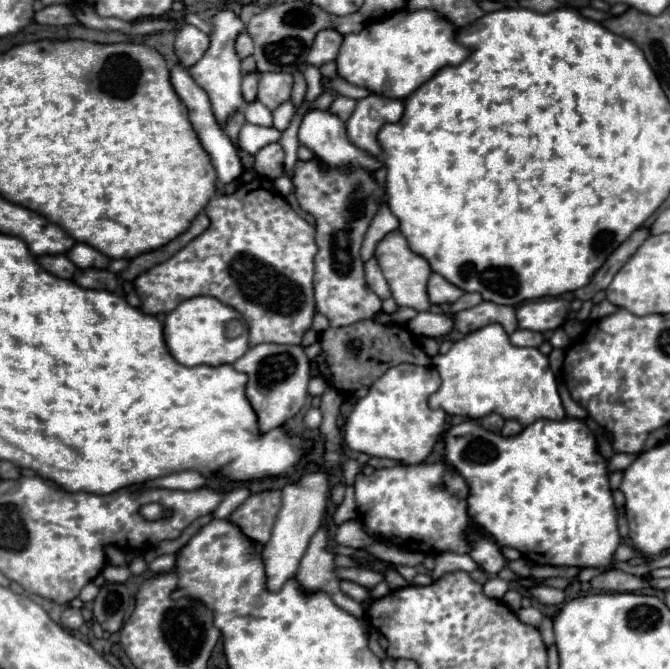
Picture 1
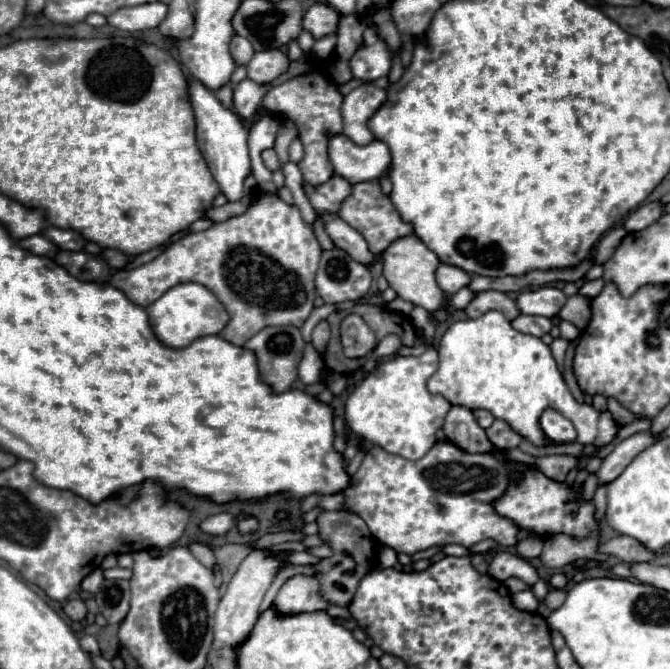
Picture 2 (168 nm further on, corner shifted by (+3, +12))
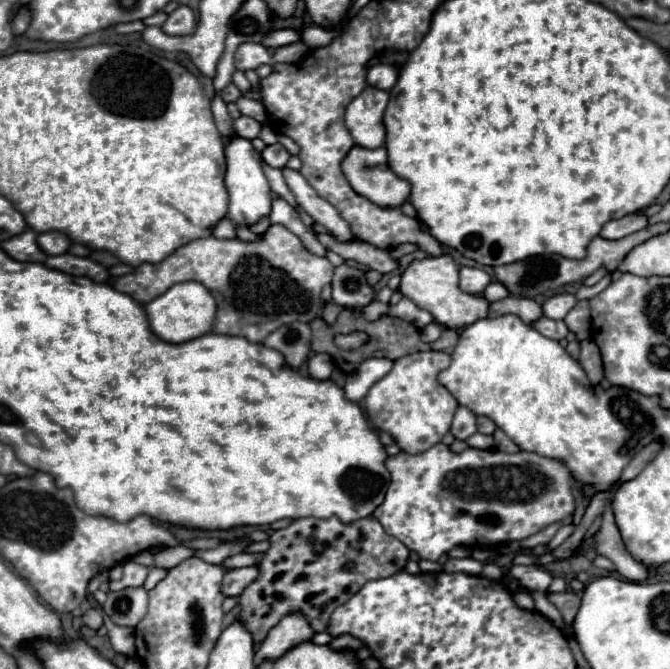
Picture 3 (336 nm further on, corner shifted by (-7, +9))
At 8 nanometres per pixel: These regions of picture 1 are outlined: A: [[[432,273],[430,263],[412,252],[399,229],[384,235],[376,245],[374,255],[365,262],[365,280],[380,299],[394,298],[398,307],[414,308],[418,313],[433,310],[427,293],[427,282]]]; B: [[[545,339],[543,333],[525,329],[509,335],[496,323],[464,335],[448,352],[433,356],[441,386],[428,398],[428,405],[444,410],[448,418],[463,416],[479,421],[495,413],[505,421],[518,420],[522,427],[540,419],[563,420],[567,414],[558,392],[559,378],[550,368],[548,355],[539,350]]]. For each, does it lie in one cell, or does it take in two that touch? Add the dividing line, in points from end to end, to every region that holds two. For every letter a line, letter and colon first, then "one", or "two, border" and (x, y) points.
A: two, border (374, 257), (379, 270), (389, 286), (391, 296)
B: two, border (509, 335), (508, 339), (515, 345), (538, 348)

